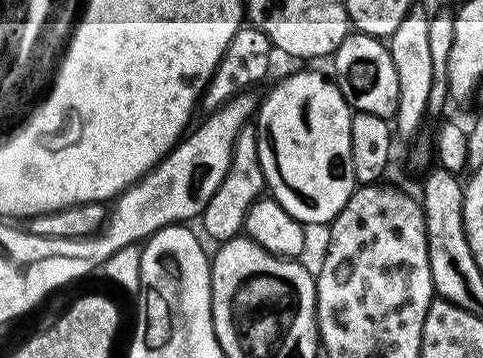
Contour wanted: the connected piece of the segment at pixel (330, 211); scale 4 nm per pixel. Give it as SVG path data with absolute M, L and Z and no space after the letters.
M300 71L297 75L288 75L268 97L263 99L258 107L258 120L264 126L264 136L260 139L260 160L258 166L260 172L264 175L264 181L267 190L270 192L271 198L276 200L278 205L282 205L282 209L286 209L286 213L290 213L290 217L294 217L299 223L305 224L310 222L322 222L331 224L333 219L338 217L338 213L346 205L346 201L350 201L352 192L356 190L358 184L354 177L354 161L352 160L352 146L350 145L350 125L352 124L353 110L349 107L348 102L344 99L340 88L336 86L331 78L328 79L324 75L319 75L316 71Z

